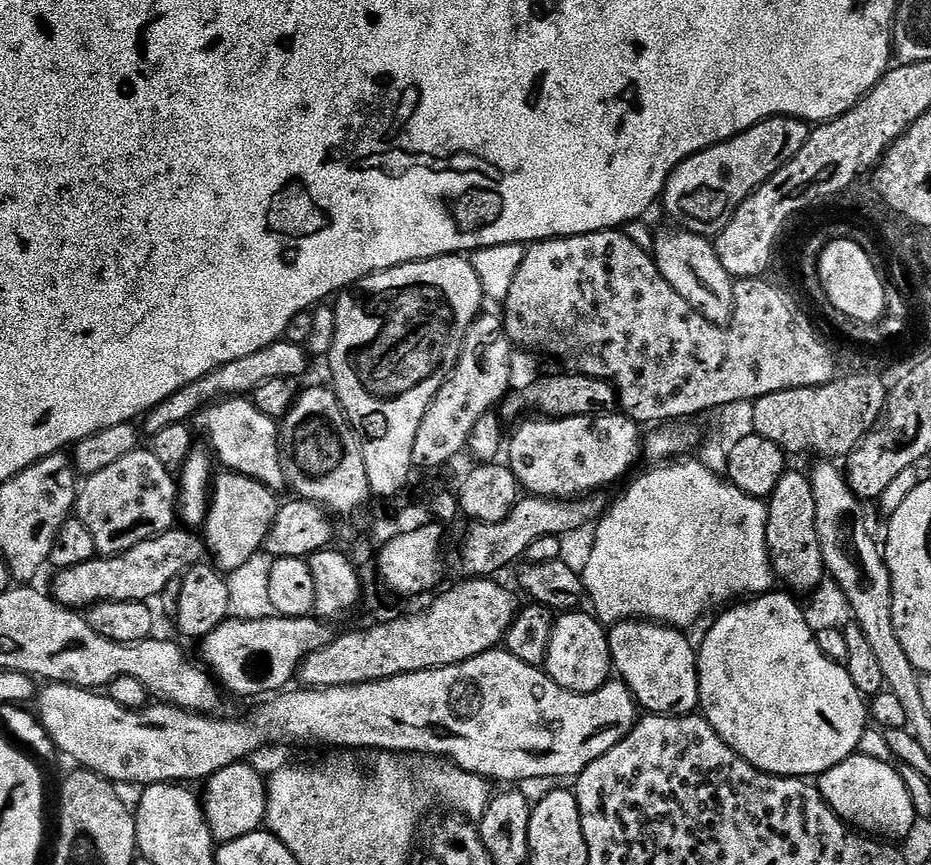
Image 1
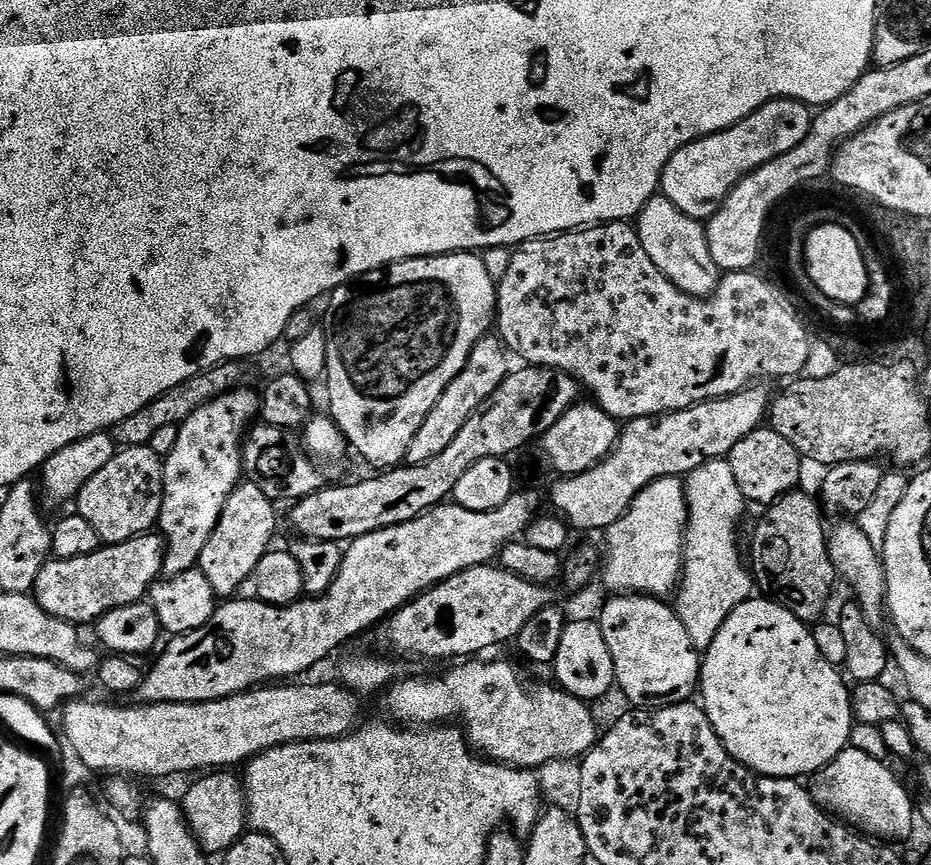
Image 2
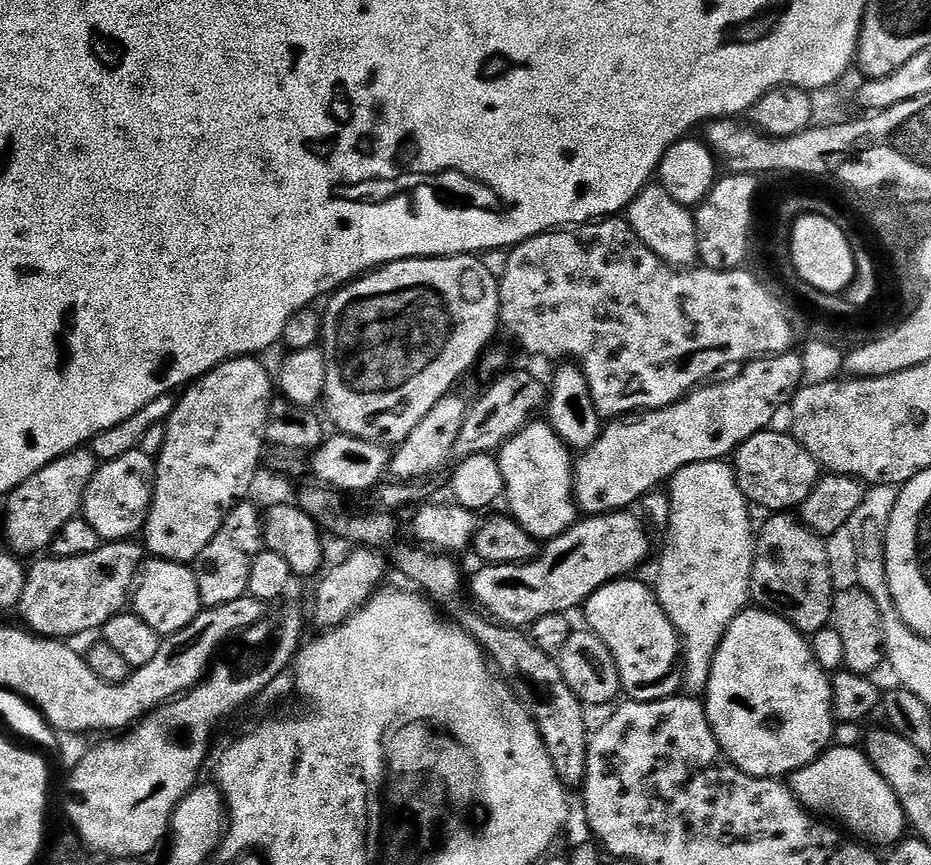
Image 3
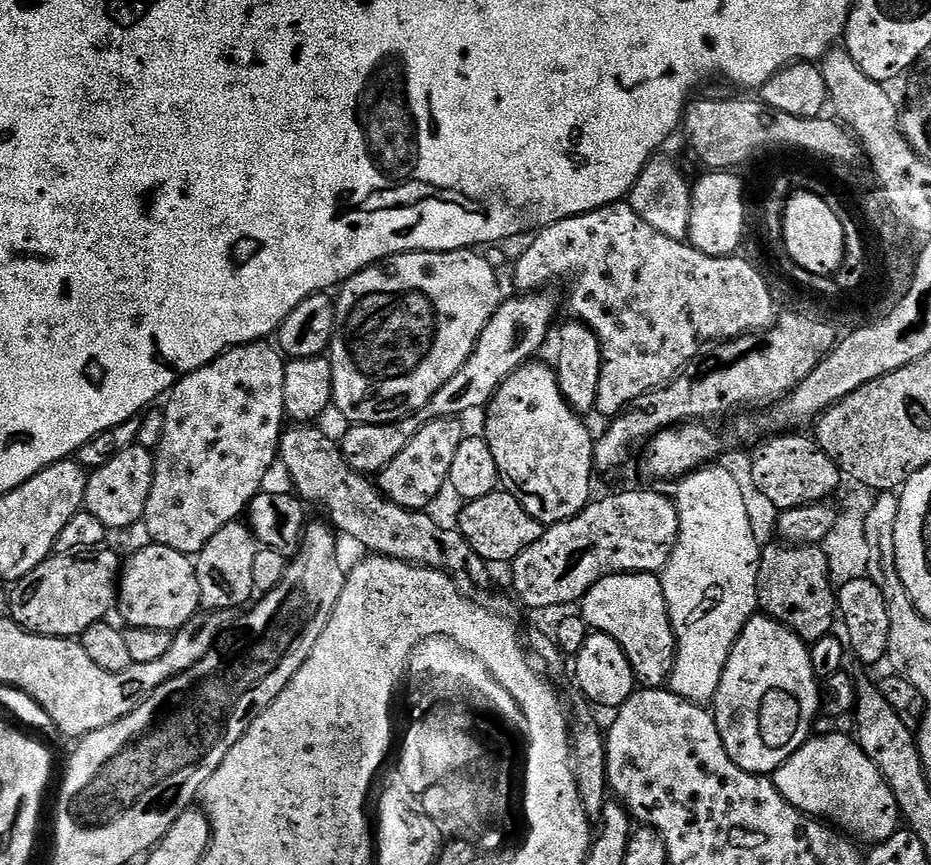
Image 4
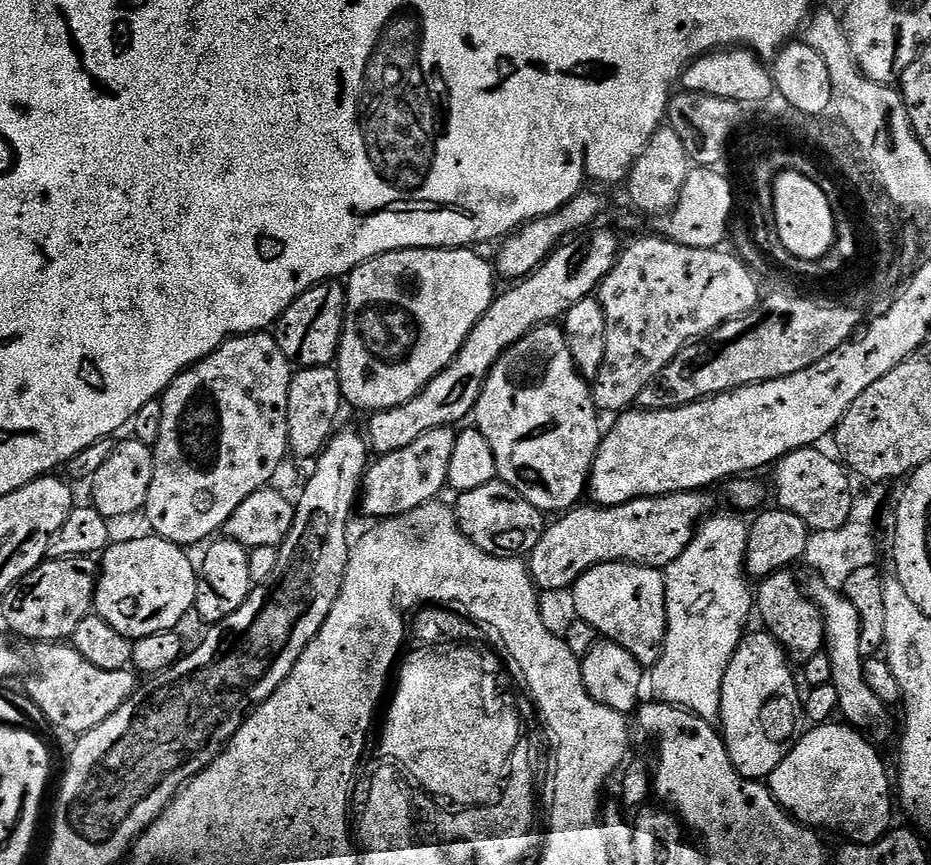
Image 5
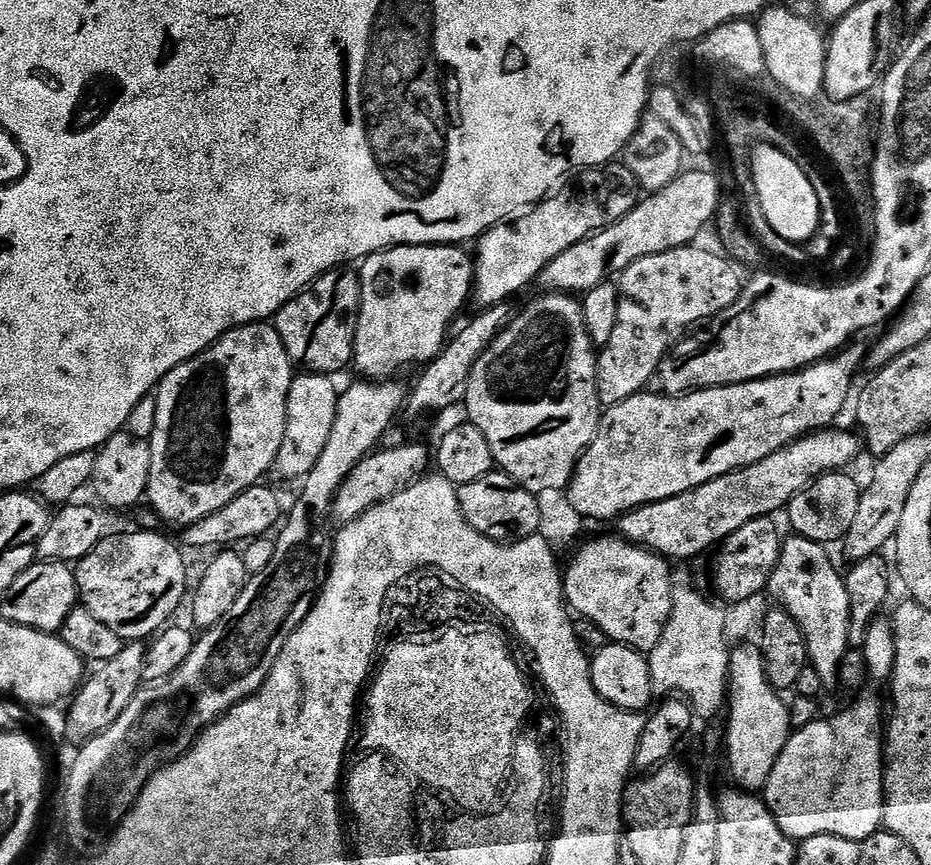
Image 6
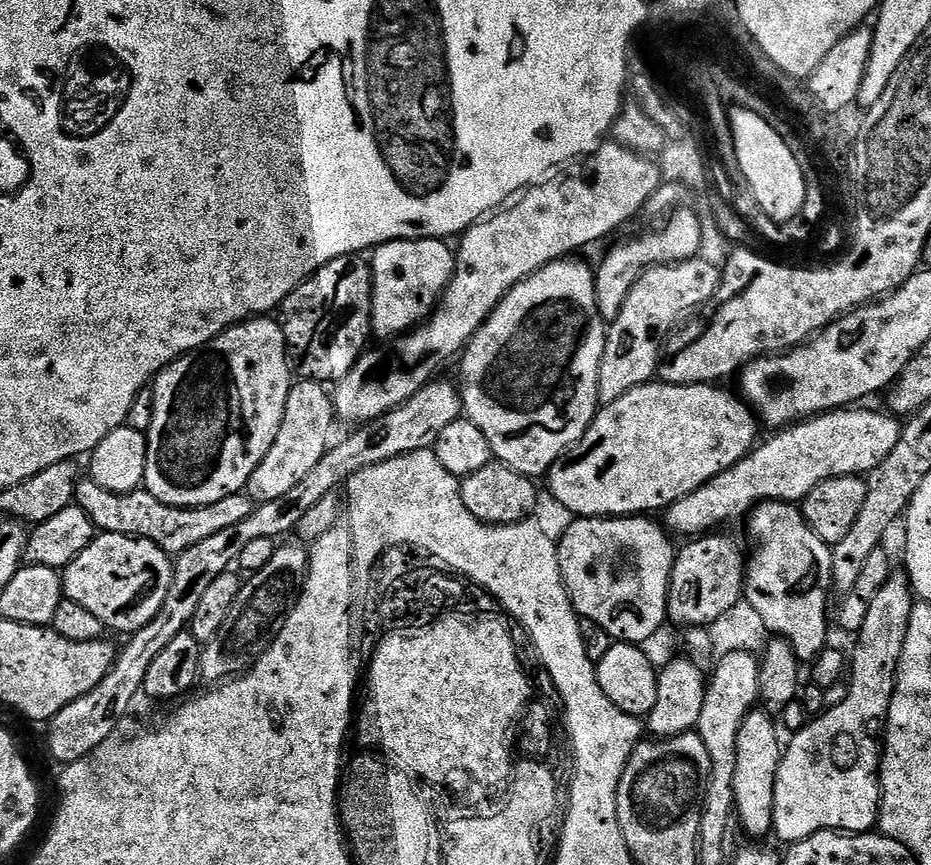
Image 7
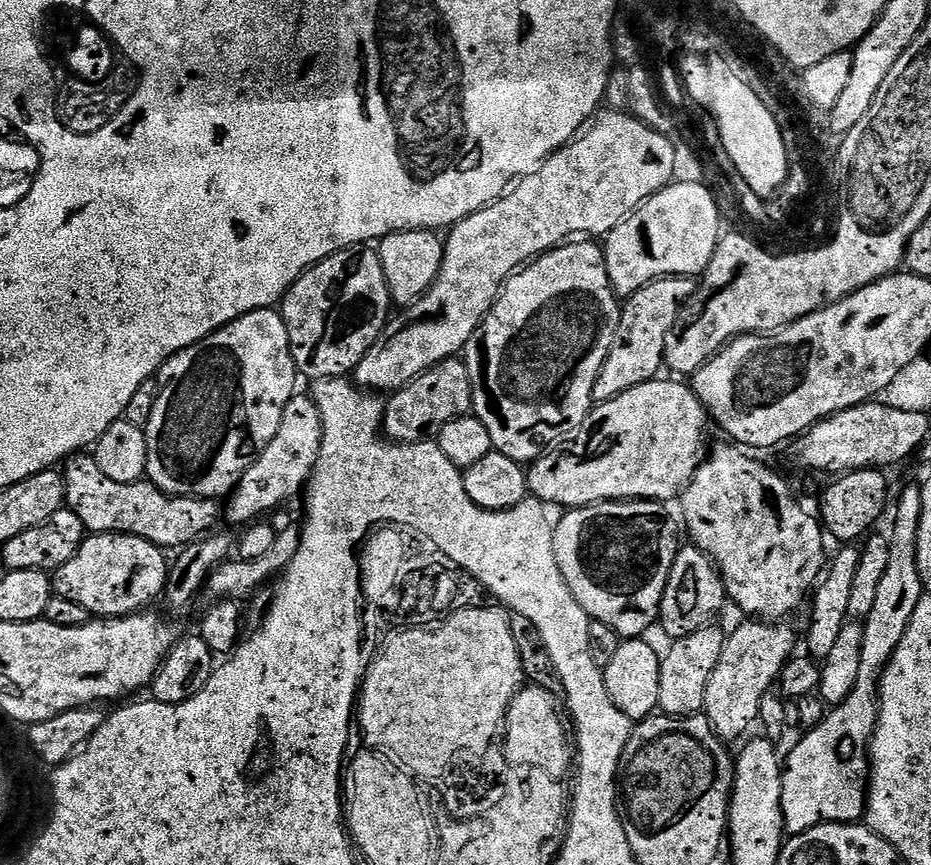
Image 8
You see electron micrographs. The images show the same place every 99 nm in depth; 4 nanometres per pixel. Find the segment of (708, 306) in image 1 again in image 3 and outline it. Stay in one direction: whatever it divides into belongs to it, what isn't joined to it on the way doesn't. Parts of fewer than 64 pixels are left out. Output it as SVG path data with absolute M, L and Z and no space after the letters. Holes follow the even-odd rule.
M652 182L643 188L638 198L634 198L634 202L628 205L626 219L643 244L673 268L686 268L699 261L700 247L693 209L687 204L679 204L664 189L663 184Z

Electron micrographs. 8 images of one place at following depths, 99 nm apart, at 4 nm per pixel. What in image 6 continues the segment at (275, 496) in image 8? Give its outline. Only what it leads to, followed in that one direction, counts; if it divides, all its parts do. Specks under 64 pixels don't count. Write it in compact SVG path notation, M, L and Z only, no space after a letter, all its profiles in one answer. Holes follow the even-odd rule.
M300 374L293 379L286 402L286 434L274 461L277 474L284 480L299 481L308 476L318 458L322 458L322 450L326 450L340 401L340 392L332 380L335 379L328 374Z

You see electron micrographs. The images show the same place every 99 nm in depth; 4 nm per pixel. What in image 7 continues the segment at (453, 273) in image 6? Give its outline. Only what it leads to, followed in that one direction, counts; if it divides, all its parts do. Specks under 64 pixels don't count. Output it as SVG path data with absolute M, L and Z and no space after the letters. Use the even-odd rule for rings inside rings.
M443 239L439 240L391 240L388 244L381 244L371 253L370 263L372 265L372 332L375 335L388 336L384 338L395 338L403 336L406 332L411 332L417 324L422 324L431 316L437 304L440 303L448 283L452 280L452 272L456 269L456 258L453 249L447 248Z

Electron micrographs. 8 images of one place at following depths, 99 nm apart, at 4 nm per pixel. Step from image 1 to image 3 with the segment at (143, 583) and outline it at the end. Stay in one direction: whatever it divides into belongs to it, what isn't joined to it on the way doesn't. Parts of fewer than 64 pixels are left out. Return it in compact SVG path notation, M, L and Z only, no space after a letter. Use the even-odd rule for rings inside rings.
M118 540L104 542L98 551L81 556L58 556L40 560L36 565L28 568L26 586L22 590L22 598L18 605L18 613L25 625L37 636L45 638L72 638L80 636L83 632L92 632L103 629L110 618L125 611L130 600L130 593L142 571L146 560L146 552L139 543L132 540Z

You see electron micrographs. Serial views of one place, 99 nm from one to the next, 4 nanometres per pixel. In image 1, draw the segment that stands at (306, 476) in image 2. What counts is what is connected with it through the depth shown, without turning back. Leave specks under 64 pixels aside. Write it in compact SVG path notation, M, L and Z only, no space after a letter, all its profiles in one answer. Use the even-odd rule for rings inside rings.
M251 399L217 400L195 417L194 424L198 432L200 427L201 434L208 439L207 447L211 449L219 463L220 460L224 463L225 469L254 478L277 494L283 493L282 490L288 488L288 479L280 457L279 423L273 417L259 412Z

